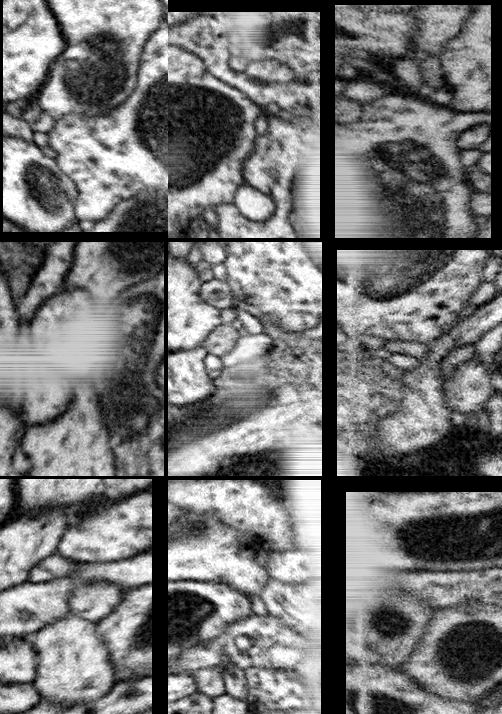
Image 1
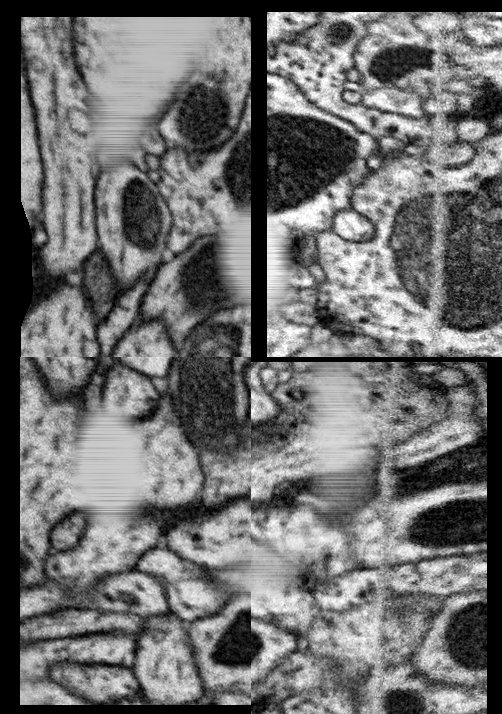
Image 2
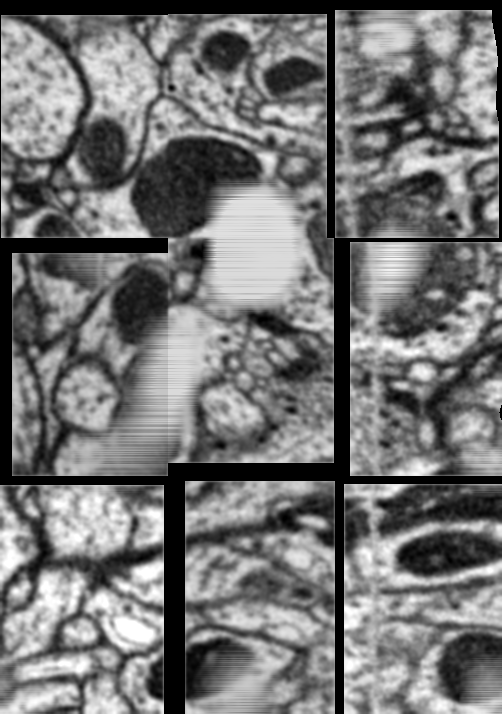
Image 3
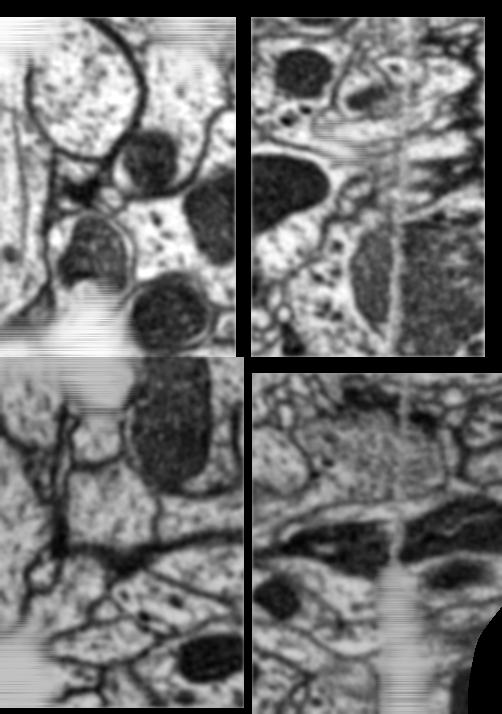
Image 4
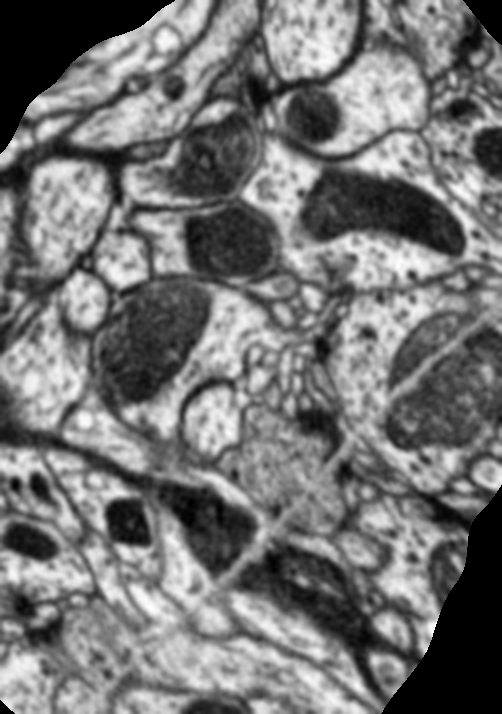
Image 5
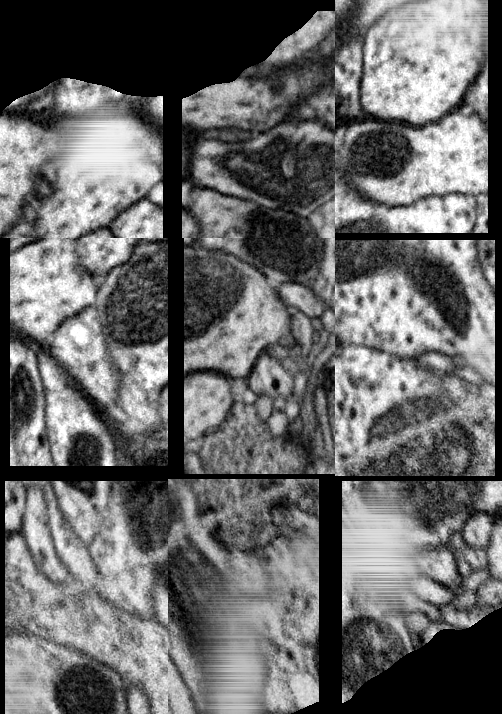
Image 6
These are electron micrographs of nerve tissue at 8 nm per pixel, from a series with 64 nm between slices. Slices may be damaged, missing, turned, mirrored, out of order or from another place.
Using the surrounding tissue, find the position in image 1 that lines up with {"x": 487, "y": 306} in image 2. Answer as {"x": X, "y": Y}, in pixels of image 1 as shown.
{"x": 401, "y": 274}

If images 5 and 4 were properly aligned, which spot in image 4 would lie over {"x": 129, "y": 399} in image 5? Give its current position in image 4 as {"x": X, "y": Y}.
{"x": 191, "y": 482}

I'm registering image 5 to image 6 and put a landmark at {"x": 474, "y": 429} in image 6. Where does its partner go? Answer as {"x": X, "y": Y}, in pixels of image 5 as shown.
{"x": 497, "y": 331}

